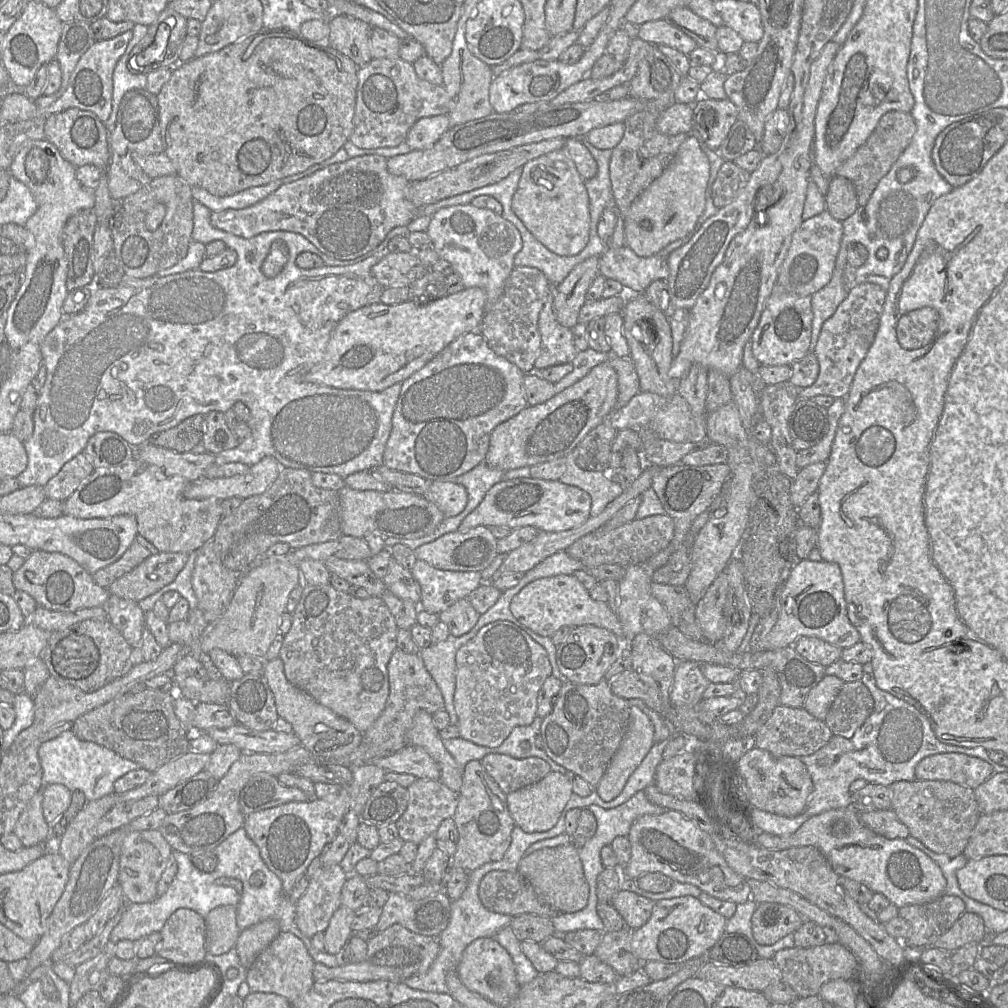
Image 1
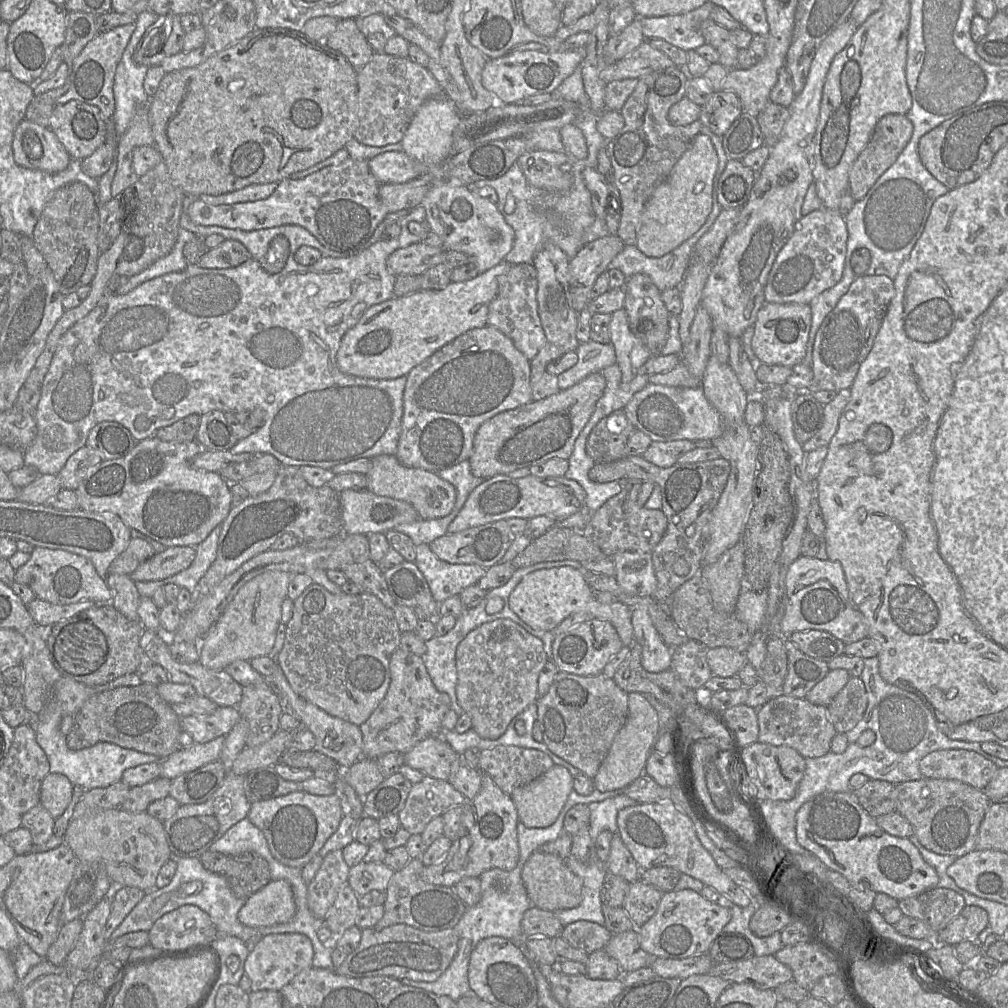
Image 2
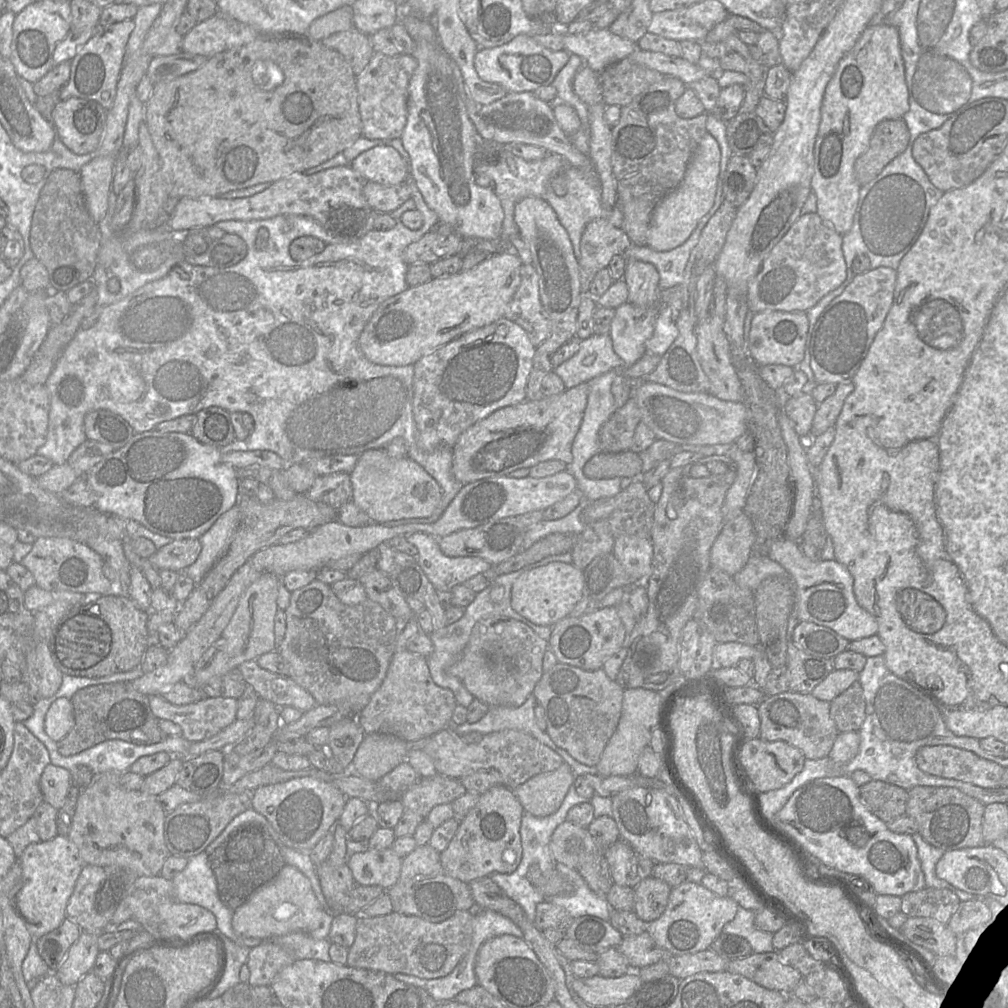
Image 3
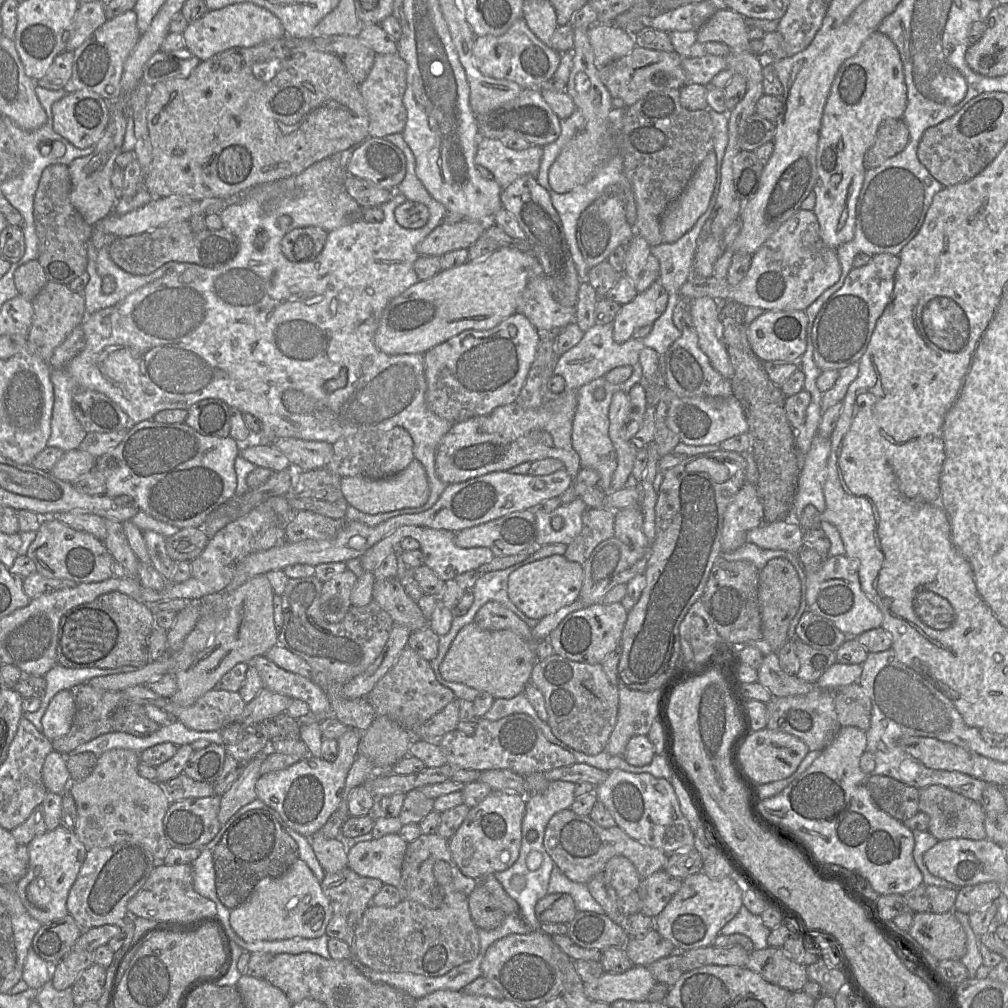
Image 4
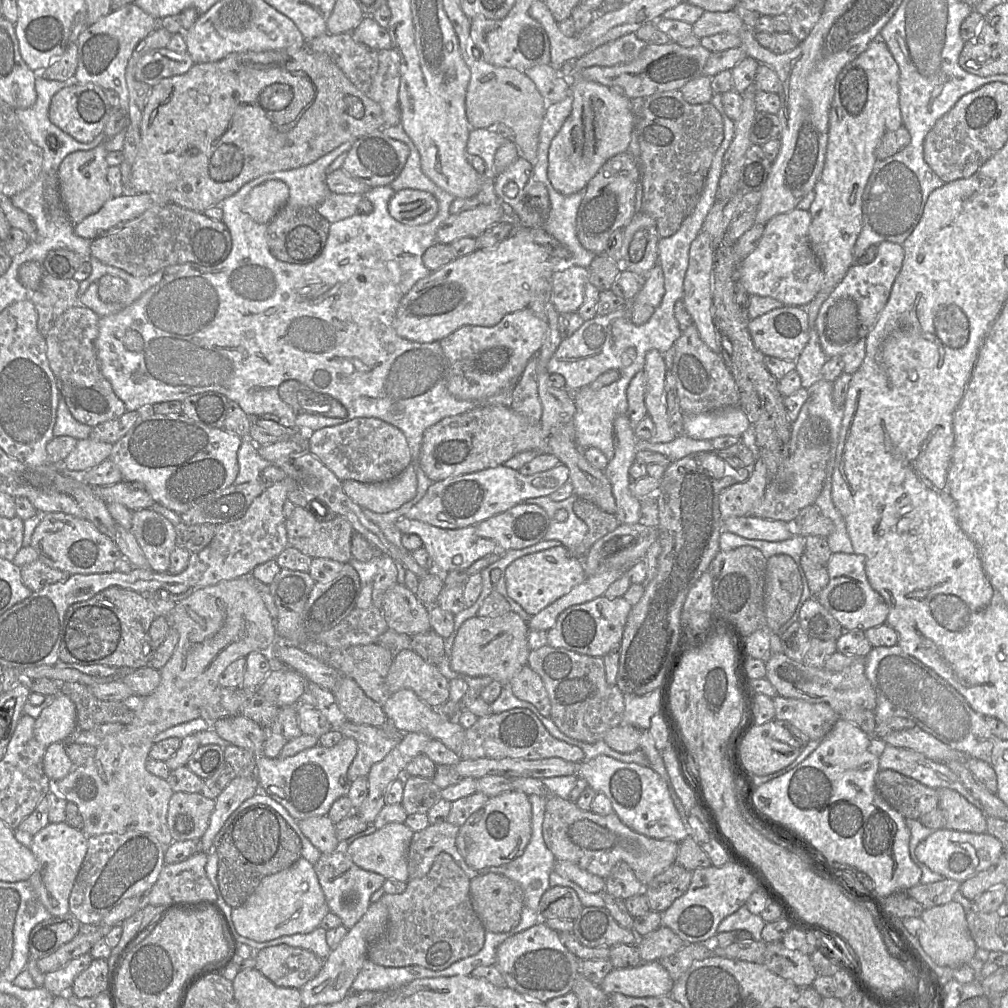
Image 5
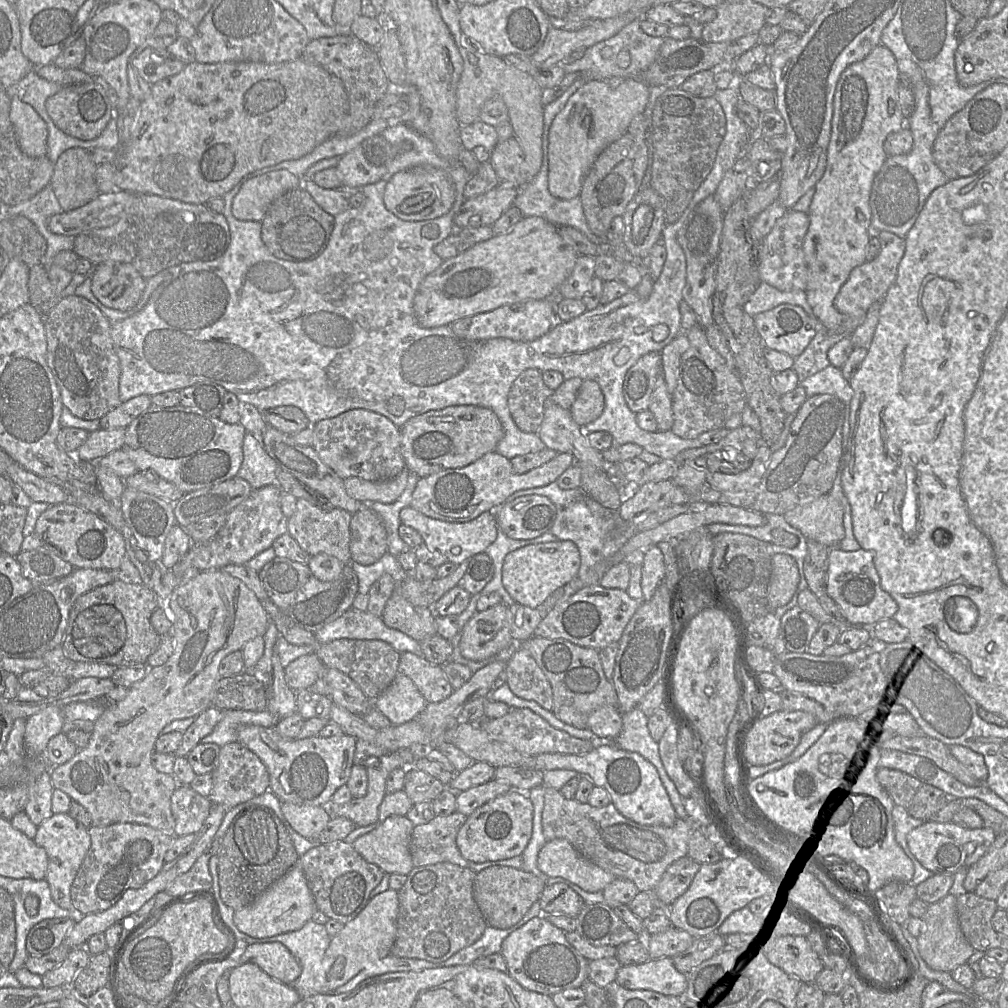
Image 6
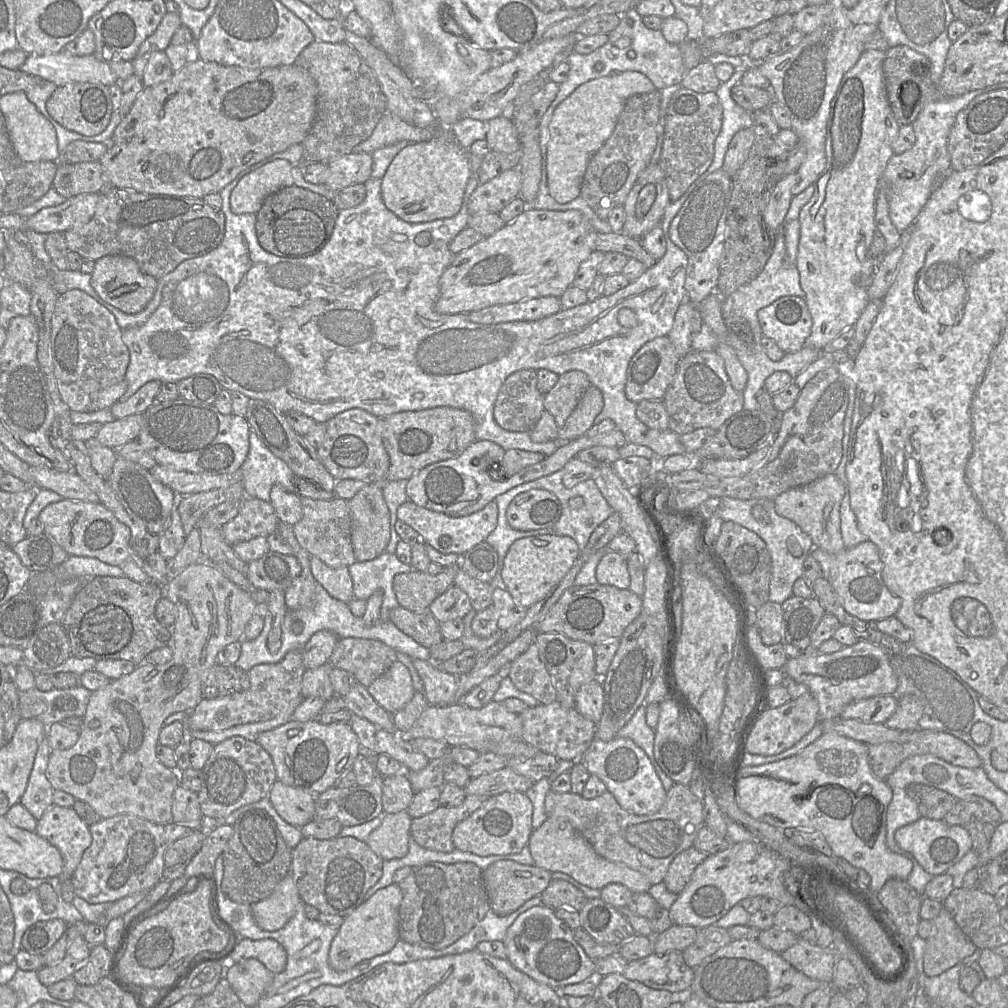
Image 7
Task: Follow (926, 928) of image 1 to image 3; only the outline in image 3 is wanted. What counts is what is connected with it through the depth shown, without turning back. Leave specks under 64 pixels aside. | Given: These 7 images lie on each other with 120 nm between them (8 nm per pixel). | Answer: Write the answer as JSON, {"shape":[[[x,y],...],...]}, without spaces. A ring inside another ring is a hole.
{"shape":[[[925,887],[903,895],[901,902],[901,911],[908,917],[928,917],[947,924],[961,901],[948,889]]]}

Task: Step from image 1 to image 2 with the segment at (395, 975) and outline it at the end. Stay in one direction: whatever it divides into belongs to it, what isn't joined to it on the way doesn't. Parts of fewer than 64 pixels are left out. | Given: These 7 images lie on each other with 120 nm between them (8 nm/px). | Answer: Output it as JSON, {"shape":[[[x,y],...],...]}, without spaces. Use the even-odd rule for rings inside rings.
{"shape":[[[394,924],[380,930],[361,929],[359,945],[334,970],[341,975],[362,978],[388,976],[396,979],[432,982],[451,964],[458,950],[458,935],[454,928],[423,931],[407,924]]]}

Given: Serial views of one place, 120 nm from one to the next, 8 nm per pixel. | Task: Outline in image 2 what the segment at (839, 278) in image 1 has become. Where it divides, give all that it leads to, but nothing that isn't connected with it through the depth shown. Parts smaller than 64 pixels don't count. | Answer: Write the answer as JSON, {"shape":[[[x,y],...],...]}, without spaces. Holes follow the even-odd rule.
{"shape":[[[846,252],[844,271],[841,280],[835,286],[816,296],[809,303],[811,308],[811,328],[803,364],[810,367],[812,366],[813,345],[816,333],[824,318],[835,308],[841,297],[847,293],[855,279],[856,274],[848,260],[848,252]]]}

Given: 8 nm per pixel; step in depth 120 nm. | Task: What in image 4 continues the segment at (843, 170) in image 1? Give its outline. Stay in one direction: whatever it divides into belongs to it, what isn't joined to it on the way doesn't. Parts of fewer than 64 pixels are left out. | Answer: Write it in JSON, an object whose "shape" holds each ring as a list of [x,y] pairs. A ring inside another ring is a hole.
{"shape":[[[902,119],[884,121],[878,128],[874,144],[865,154],[866,170],[879,167],[887,159],[900,153],[909,139],[909,130]]]}

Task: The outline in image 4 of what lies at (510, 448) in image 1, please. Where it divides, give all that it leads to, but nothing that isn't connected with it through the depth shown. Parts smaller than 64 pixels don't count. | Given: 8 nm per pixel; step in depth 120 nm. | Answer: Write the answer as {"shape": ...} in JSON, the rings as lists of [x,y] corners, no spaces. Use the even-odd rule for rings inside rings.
{"shape":[[[565,390],[556,398],[546,401],[537,409],[523,408],[514,403],[497,407],[490,414],[472,417],[452,425],[437,449],[435,468],[440,480],[456,484],[491,472],[508,471],[524,462],[546,458],[562,461],[564,469],[574,479],[581,470],[581,461],[572,445],[572,426],[577,407],[577,391]]]}

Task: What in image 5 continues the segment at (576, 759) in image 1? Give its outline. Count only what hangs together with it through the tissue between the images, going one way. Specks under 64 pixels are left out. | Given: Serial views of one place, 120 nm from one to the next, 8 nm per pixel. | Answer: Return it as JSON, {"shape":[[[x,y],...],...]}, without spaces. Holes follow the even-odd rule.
{"shape":[[[547,644],[530,651],[528,665],[541,677],[551,704],[550,718],[566,736],[593,744],[603,740],[610,729],[621,723],[624,695],[616,685],[607,683],[602,657]]]}

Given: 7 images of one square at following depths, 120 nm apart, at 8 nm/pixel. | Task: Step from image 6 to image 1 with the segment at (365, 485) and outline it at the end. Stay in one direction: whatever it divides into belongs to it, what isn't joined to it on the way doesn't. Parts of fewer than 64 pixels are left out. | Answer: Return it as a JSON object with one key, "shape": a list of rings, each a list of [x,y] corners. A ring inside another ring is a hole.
{"shape":[[[433,481],[424,497],[434,503],[446,518],[461,513],[468,502],[465,487],[454,482]]]}

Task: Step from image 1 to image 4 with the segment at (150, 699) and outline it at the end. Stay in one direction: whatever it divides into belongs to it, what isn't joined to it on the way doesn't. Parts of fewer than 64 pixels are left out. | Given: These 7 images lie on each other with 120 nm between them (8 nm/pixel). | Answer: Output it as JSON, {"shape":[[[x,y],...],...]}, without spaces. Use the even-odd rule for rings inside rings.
{"shape":[[[84,683],[74,686],[70,692],[76,706],[71,729],[65,736],[52,741],[53,749],[63,755],[69,755],[79,745],[103,734],[123,732],[136,737],[147,737],[161,727],[148,717],[143,706],[132,702],[124,691],[107,691]]]}

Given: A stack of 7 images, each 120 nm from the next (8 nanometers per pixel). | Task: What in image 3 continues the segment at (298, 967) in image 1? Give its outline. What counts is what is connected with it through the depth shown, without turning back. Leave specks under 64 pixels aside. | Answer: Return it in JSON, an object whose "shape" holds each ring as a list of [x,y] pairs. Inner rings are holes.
{"shape":[[[265,943],[251,948],[246,962],[250,971],[249,986],[271,986],[274,977],[295,960],[280,945]]]}

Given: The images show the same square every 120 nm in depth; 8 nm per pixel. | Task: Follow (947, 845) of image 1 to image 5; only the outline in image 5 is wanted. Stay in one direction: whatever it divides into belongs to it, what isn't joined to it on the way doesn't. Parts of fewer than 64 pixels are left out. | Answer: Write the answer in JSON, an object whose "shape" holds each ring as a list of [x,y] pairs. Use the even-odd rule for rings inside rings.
{"shape":[[[941,788],[936,791],[939,796],[938,808],[945,818],[944,828],[975,834],[983,834],[987,831],[987,816],[982,810],[954,790]]]}

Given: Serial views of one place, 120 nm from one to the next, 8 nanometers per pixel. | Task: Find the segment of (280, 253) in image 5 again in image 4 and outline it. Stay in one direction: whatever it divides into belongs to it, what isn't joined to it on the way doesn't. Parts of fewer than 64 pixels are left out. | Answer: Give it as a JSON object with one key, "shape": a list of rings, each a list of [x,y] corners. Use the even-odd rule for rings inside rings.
{"shape":[[[317,226],[294,228],[281,240],[281,250],[285,257],[294,262],[315,259],[323,250],[328,232]]]}

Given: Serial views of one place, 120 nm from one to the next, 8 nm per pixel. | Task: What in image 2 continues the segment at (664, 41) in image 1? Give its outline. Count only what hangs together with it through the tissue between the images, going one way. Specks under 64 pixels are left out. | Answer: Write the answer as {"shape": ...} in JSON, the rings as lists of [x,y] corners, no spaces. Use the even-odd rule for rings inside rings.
{"shape":[[[708,1],[684,14],[641,18],[642,33],[646,40],[661,39],[685,52],[696,50],[706,44],[700,25],[710,18],[714,7],[716,6]]]}

